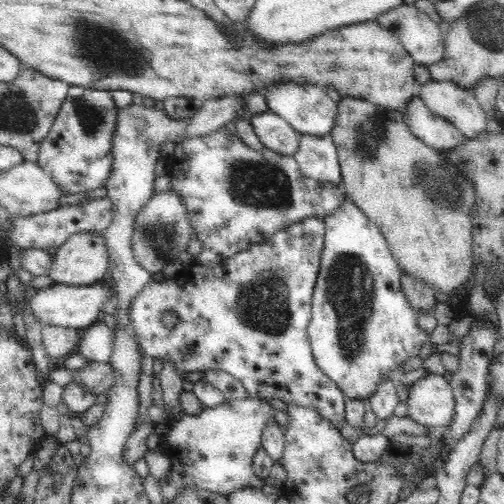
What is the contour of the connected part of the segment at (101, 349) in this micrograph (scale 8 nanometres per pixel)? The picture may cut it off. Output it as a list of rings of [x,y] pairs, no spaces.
[[[102,320],[81,330],[76,352],[92,362],[108,362],[113,345],[113,330]]]

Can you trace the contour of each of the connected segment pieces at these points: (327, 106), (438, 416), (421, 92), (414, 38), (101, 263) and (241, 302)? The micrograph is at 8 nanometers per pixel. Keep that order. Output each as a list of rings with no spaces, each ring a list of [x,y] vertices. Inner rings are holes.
[[[280,82],[264,86],[260,92],[266,98],[269,111],[284,118],[300,135],[324,136],[336,125],[337,102],[330,98],[325,87],[307,82]]]
[[[428,373],[409,386],[406,414],[422,427],[448,427],[455,411],[453,388],[444,375]]]
[[[430,79],[418,85],[416,94],[433,114],[446,119],[465,138],[472,140],[486,131],[489,117],[471,89],[465,89],[452,81]]]
[[[400,3],[377,19],[378,24],[392,33],[412,55],[415,64],[428,67],[442,60],[445,26],[436,23],[414,4]]]
[[[78,232],[55,248],[45,274],[53,284],[86,286],[107,275],[107,246],[101,234]]]
[[[314,215],[292,223],[262,242],[251,244],[212,269],[196,263],[190,270],[167,277],[165,281],[152,279],[130,304],[132,327],[145,356],[162,362],[171,360],[180,376],[198,370],[223,370],[244,384],[250,398],[264,401],[279,398],[304,407],[316,407],[320,415],[338,426],[345,419],[346,397],[336,382],[316,365],[307,335],[324,234],[324,219]],[[167,309],[172,309],[179,318],[173,328],[166,328],[160,320],[161,313]]]

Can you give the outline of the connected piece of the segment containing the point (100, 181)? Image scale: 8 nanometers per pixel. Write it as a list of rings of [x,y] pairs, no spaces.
[[[70,85],[51,129],[40,141],[35,163],[52,177],[64,195],[102,188],[110,178],[113,162],[110,150],[118,114],[111,93]]]

